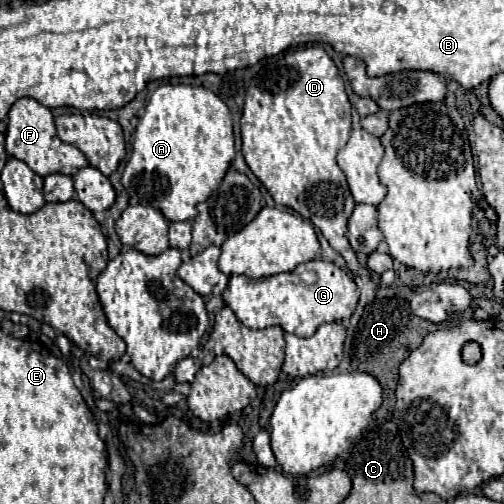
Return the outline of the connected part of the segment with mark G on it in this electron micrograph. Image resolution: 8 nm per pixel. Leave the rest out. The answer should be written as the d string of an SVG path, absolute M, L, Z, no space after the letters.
M313 259L309 263L297 265L293 271L271 277L249 279L245 275L233 275L229 277L221 297L225 305L235 313L235 317L249 329L279 325L287 333L311 337L319 325L351 317L359 299L359 289L353 277L343 269L335 267L333 263Z

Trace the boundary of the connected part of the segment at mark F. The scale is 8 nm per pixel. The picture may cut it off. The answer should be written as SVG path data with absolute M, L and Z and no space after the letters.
M19 99L9 111L9 123L5 133L5 149L11 157L25 161L37 175L45 177L51 173L75 175L81 167L87 165L87 157L73 145L63 143L55 133L53 115L35 99Z

